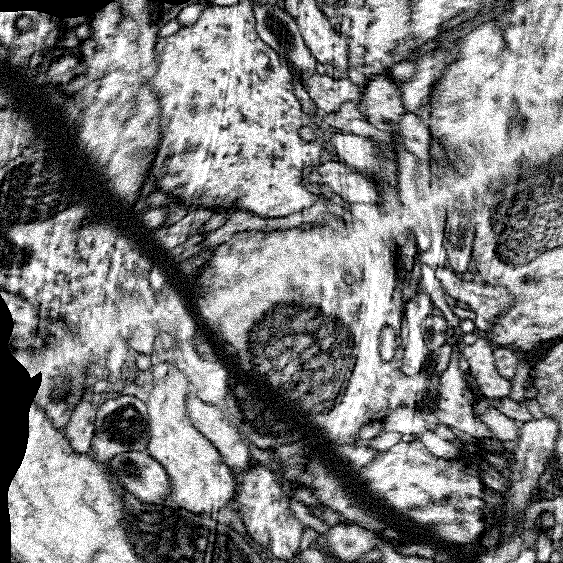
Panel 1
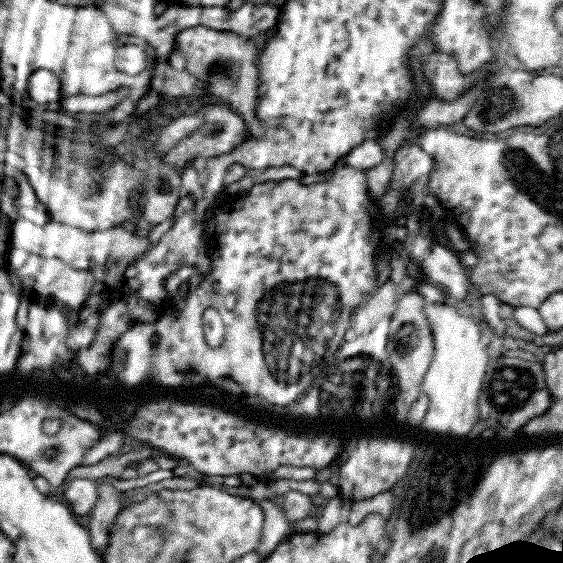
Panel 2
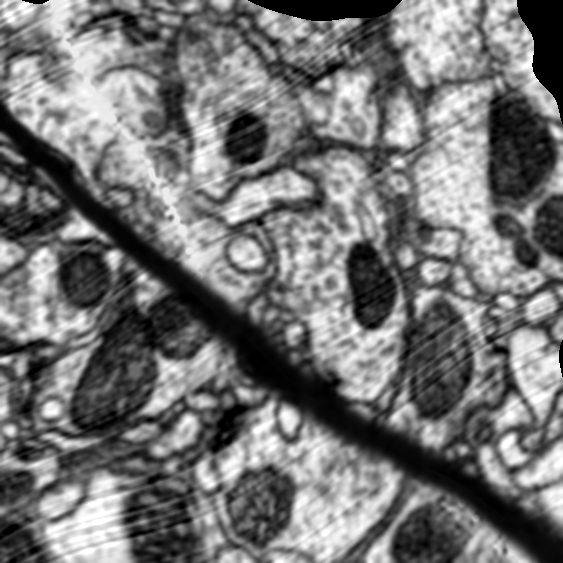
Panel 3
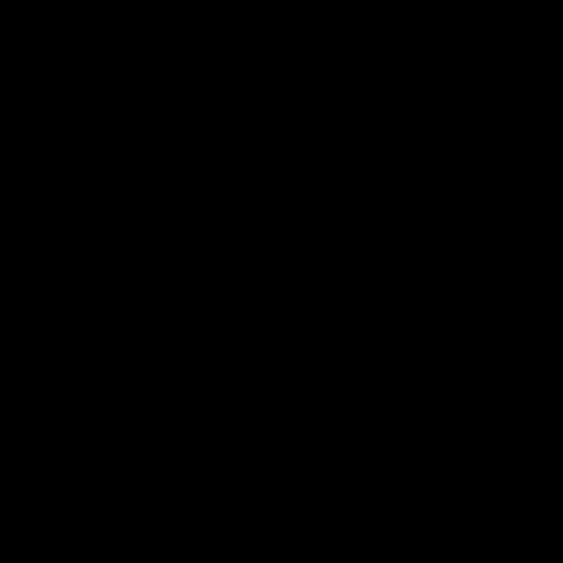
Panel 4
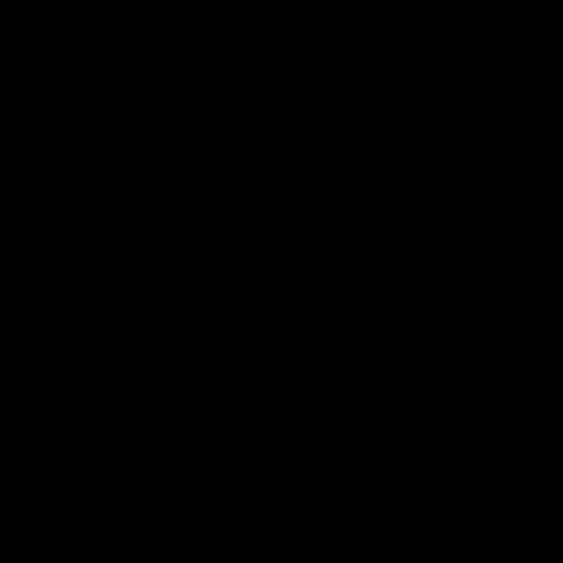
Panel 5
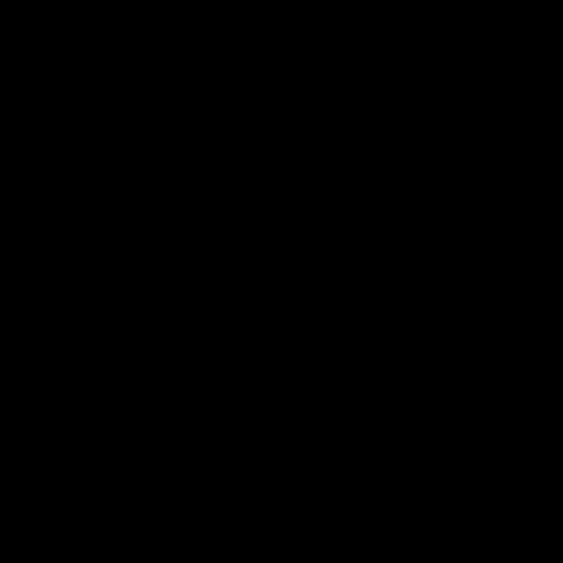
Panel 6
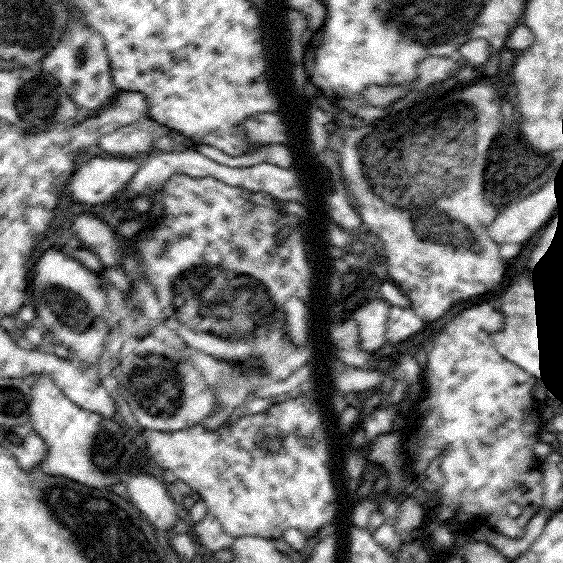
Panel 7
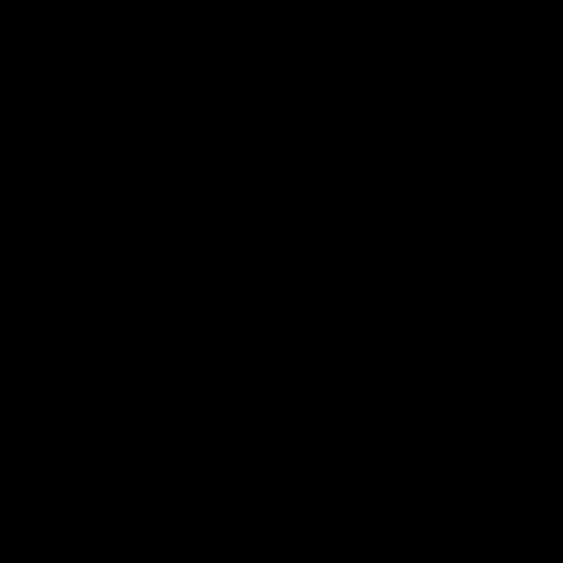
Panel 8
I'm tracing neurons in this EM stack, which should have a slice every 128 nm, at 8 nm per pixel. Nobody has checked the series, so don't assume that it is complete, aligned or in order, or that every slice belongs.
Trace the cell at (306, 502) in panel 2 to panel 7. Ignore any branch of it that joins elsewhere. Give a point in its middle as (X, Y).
(210, 534)

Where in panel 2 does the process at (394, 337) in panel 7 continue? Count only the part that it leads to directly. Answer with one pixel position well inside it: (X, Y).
(84, 336)

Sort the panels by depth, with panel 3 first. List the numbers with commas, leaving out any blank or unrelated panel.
3, 7, 1, 2

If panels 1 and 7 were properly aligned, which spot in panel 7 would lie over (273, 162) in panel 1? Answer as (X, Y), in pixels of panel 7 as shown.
(231, 106)

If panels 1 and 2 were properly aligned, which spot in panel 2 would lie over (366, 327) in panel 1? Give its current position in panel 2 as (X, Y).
(255, 295)

